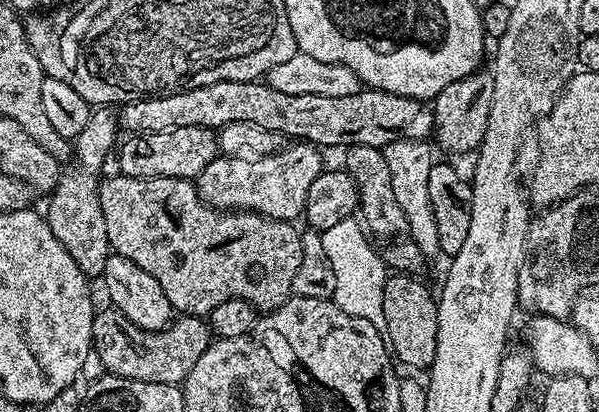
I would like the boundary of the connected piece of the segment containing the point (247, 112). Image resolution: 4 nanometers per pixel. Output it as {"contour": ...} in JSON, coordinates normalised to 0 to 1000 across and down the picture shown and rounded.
{"contour":[[[439,194],[372,197],[344,211],[306,216],[275,235],[237,235],[202,252],[197,303],[215,325],[269,323],[297,308],[337,308],[366,318],[384,299],[417,299],[501,347],[541,352],[609,352],[626,362],[659,342],[705,342],[720,335],[725,296],[720,262],[698,240],[604,211],[591,231],[471,231]]]}

